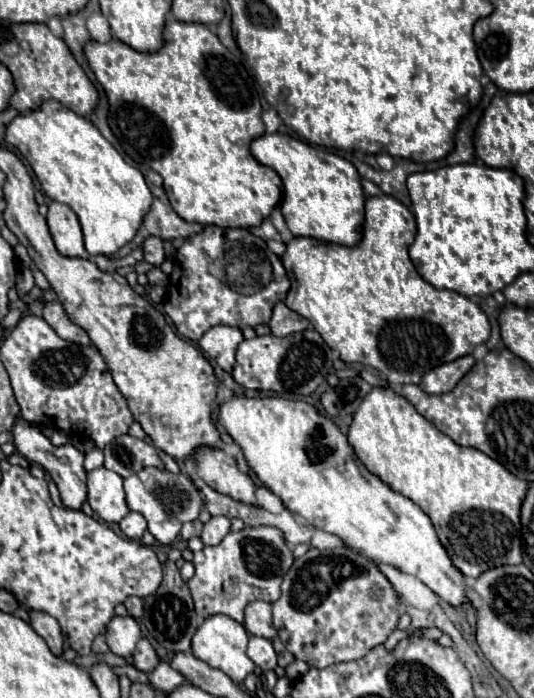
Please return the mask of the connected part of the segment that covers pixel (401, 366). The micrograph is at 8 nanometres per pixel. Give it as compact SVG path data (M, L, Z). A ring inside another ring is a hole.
M374 195L366 199L366 217L360 243L348 247L312 237L292 237L280 257L292 281L292 287L284 299L286 307L308 319L326 339L328 347L340 353L344 363L362 363L366 367L374 367L382 371L392 385L418 385L430 371L430 361L434 369L442 363L472 353L476 345L490 337L490 323L476 303L468 301L468 297L456 291L436 289L418 275L408 257L408 247L412 245L414 235L416 219L412 215L410 221L410 209L392 195Z

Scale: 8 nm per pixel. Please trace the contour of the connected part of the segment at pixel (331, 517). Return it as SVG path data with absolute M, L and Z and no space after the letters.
M234 395L218 405L218 423L228 431L234 443L240 445L244 459L248 467L256 473L256 477L268 489L272 489L292 513L300 515L306 523L342 537L348 547L358 549L368 559L388 563L392 567L402 569L404 573L418 577L450 605L462 605L468 599L462 573L450 563L444 547L438 543L436 531L428 515L408 497L396 493L380 477L360 465L360 459L348 445L346 435L328 417L320 415L312 405L284 397Z

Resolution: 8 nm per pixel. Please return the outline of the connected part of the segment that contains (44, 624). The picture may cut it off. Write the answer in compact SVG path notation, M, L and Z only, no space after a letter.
M30 609L28 615L30 615L32 629L48 643L50 651L54 655L62 655L62 643L64 643L64 639L62 639L58 621L54 617L50 617L48 613L44 613L44 611L32 611Z

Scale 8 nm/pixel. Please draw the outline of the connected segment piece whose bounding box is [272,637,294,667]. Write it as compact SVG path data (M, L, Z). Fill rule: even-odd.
M274 637L272 643L274 643L274 649L276 649L276 653L278 653L278 665L280 665L280 667L290 665L290 663L294 661L294 655L290 655L290 651L282 645L282 641L280 641L278 637Z

